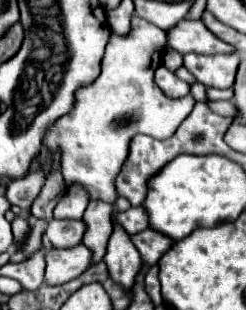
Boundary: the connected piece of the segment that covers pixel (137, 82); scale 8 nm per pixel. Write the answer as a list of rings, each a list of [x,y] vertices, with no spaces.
[[[138,16],[132,18],[132,30],[128,36],[112,34],[98,80],[76,92],[72,112],[62,116],[62,120],[46,132],[46,140],[42,140],[52,156],[54,148],[62,148],[62,174],[66,174],[66,184],[80,182],[94,200],[116,202],[118,194],[114,192],[114,176],[124,164],[128,144],[136,134],[170,138],[196,104],[192,94],[170,100],[168,96],[162,96],[162,90],[154,84],[154,70],[162,62],[166,36],[164,30],[146,24],[146,20]]]

